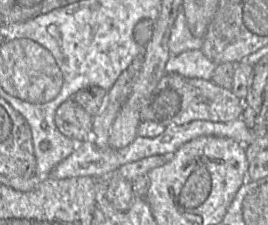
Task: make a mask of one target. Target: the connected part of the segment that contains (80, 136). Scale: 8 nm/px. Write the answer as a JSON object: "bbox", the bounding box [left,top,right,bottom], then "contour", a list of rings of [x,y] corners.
{"bbox":[55,99,93,143],"contour":[[[68,99],[57,108],[55,124],[64,136],[79,143],[91,138],[93,116],[75,100]]]}

